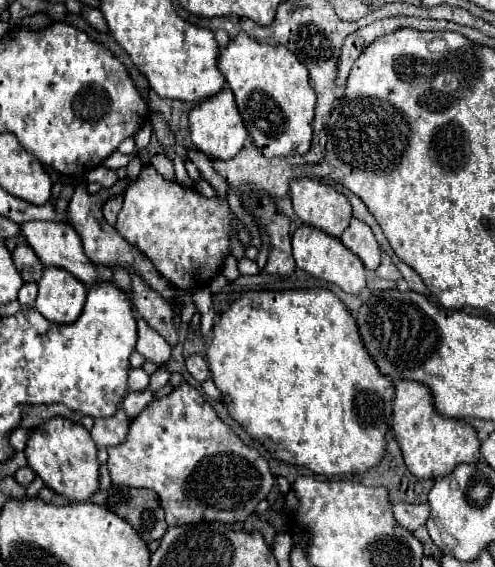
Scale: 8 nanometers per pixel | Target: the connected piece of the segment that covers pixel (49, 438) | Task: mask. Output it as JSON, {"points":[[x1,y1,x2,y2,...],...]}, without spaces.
{"points":[[56,416,30,432,28,444,24,448,28,466,44,480,48,488,56,494,72,500,84,502,98,490,98,460,96,460,96,446,90,438,90,432,70,418]]}

